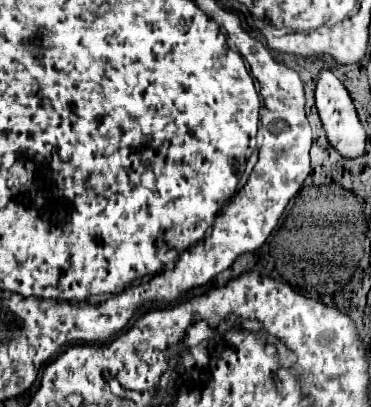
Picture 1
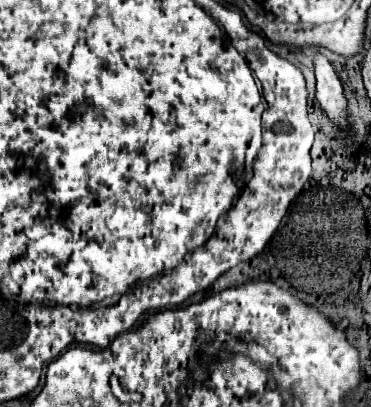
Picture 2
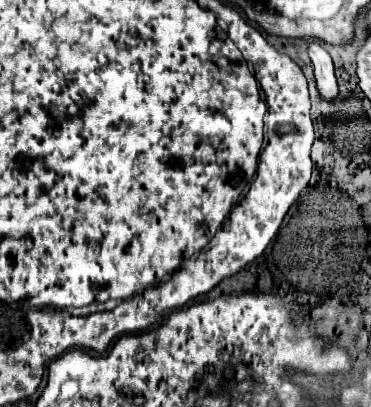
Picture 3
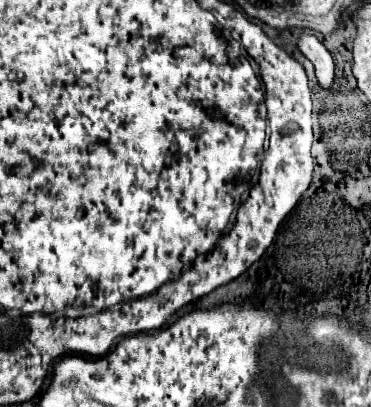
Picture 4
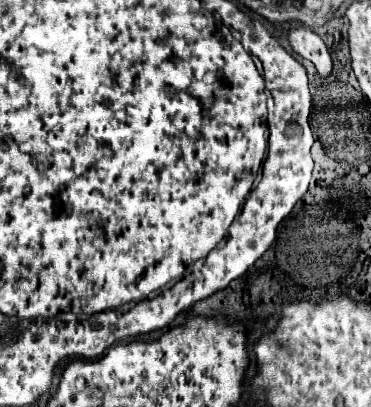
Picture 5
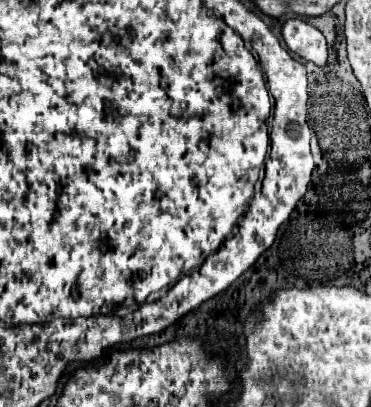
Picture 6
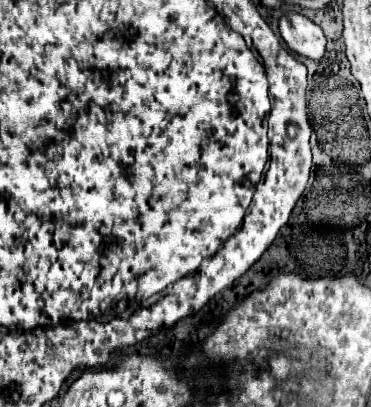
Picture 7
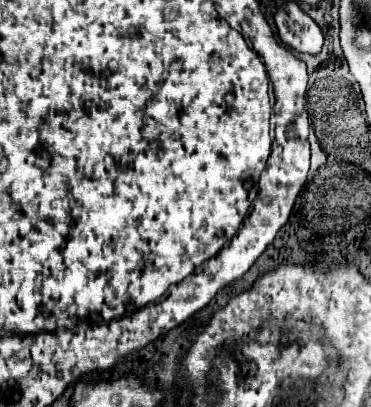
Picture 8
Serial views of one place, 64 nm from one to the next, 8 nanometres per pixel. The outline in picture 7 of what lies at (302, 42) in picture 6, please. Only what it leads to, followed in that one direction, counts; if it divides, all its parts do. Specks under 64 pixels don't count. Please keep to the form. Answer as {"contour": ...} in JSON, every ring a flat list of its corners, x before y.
{"contour":[[288,12,280,18,280,34,286,46,304,58,320,60,326,52,322,28,298,12]]}

